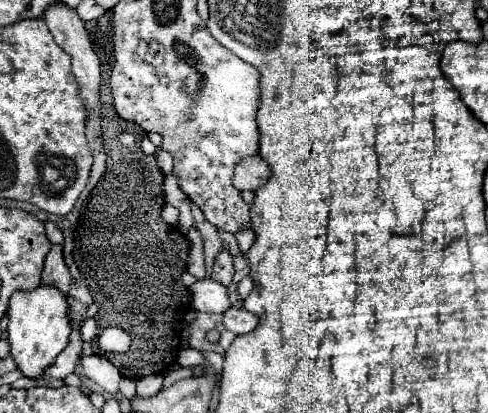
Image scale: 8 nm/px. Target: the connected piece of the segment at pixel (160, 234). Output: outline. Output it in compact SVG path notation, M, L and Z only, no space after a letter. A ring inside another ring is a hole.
M103 101L103 139L107 153L107 169L101 181L93 187L93 191L81 193L73 211L69 215L47 215L45 211L37 211L35 217L39 221L53 221L61 233L65 235L63 255L71 273L71 289L69 295L79 299L85 307L95 301L99 311L95 315L97 325L119 327L129 333L131 349L127 353L101 353L107 357L123 377L135 379L151 373L163 373L177 361L179 341L181 341L181 323L185 313L191 309L191 293L183 285L181 275L187 271L189 259L189 239L173 225L167 225L161 219L161 209L165 205L163 199L163 173L157 167L155 157L145 155L141 151L141 141L147 135L139 125L131 121L123 121L117 117L111 103Z

